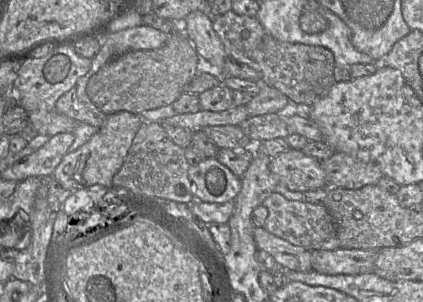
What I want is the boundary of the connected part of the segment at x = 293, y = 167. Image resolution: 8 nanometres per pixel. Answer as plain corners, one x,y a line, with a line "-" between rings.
290,149
271,159
270,170
279,182
291,191
306,193
327,187
322,162

